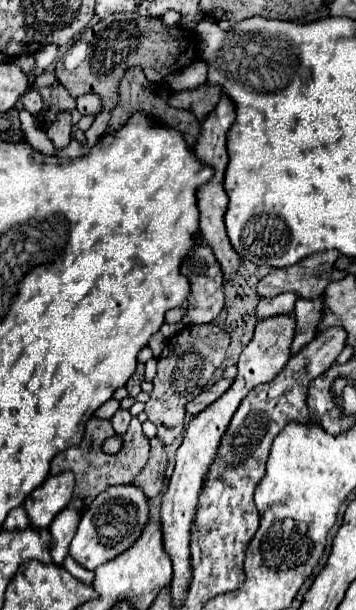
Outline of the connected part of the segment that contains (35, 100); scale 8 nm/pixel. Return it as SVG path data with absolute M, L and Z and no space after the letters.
M28 90L24 96L22 96L22 106L32 114L32 116L38 116L40 110L42 110L42 98L36 90Z

